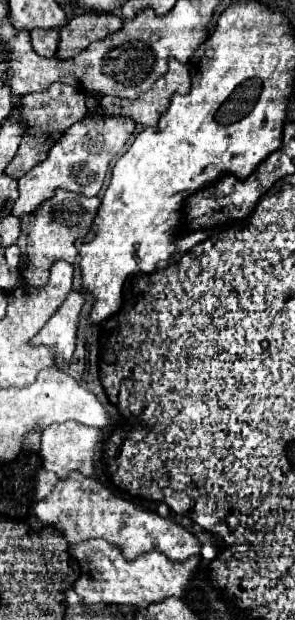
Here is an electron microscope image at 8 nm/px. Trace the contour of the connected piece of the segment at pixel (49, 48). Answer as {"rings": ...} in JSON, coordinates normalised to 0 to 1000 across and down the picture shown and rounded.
{"rings":[[[108,48],[108,74],[136,90],[183,90],[197,81],[197,48]]]}

